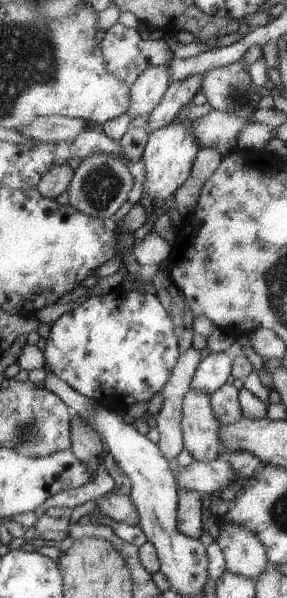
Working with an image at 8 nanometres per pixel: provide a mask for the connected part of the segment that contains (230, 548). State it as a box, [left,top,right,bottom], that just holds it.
[217,523,271,581]

